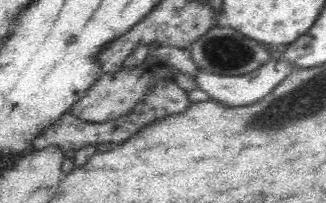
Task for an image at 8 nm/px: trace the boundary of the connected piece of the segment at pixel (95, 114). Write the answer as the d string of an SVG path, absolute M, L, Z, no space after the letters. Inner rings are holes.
M150 52L144 58L144 62L138 64L138 66L132 66L132 68L123 66L118 72L101 74L95 83L86 90L86 94L76 100L69 110L80 120L92 124L116 120L128 114L145 97L146 91L156 81L174 82L176 74L177 72L172 66Z

